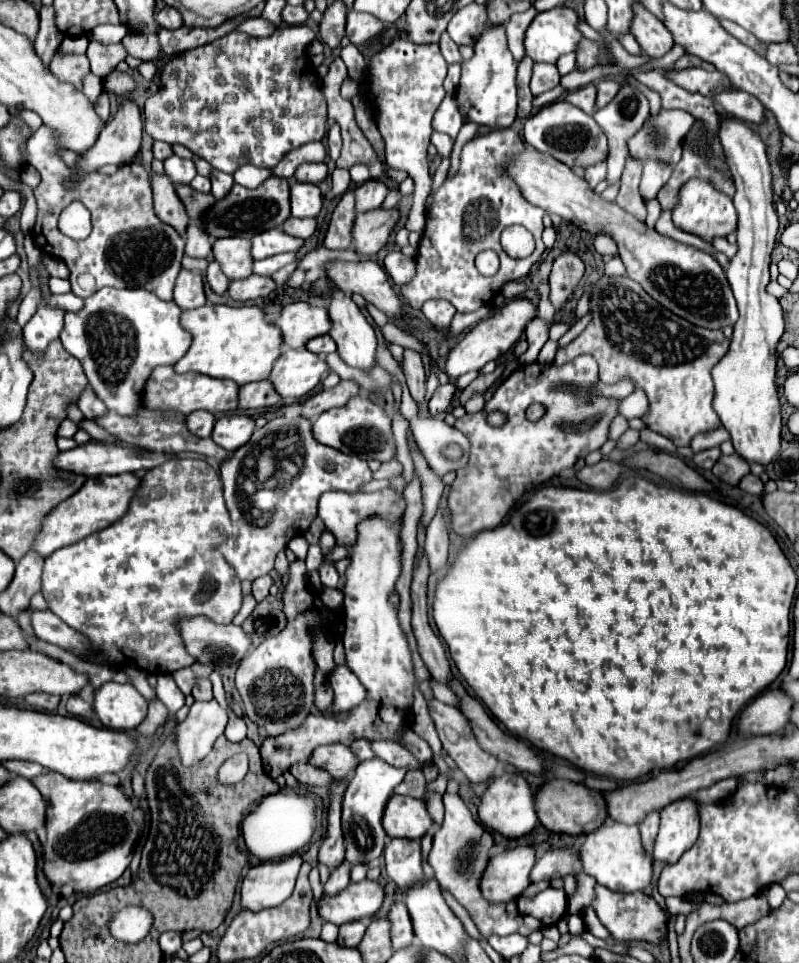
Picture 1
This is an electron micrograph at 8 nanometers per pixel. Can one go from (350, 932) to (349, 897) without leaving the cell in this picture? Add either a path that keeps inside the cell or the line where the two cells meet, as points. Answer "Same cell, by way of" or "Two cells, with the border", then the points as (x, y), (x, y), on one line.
Two cells, with the border (339, 926), (351, 921), (367, 920)

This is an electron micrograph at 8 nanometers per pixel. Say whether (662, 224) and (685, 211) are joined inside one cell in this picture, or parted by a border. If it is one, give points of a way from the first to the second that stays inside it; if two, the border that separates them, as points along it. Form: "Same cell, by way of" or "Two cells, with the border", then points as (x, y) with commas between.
Two cells, with the border (672, 210), (672, 220), (677, 227), (680, 227), (687, 233), (703, 238), (703, 241), (707, 243), (713, 244)

